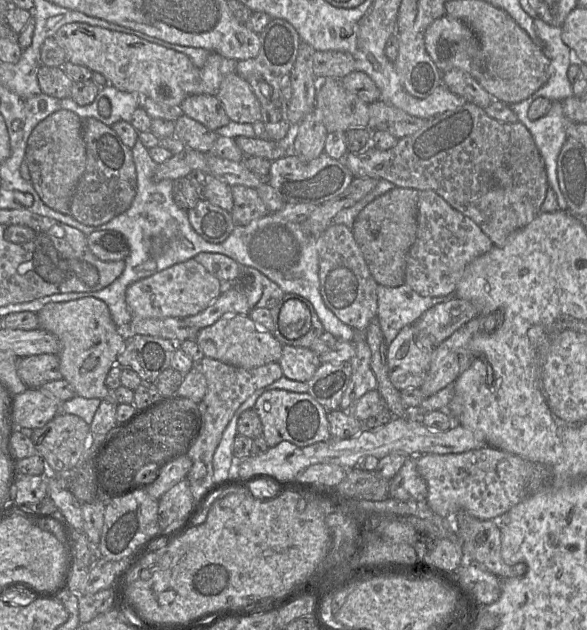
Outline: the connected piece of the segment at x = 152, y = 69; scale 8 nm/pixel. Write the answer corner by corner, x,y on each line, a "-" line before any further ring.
79,22
62,26
53,38
64,50
66,62
101,73
108,84
118,90
150,98
168,107
179,107
187,96
199,94
196,85
200,69
185,54
173,49
135,35

